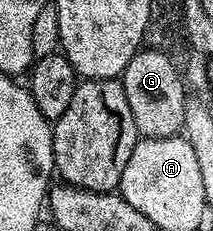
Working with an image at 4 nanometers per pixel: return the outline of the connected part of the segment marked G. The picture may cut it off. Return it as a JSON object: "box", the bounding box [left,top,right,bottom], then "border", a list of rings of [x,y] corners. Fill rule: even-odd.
{"box":[120,49,186,138],"border":[[[139,49],[120,75],[124,96],[128,96],[128,108],[132,108],[132,120],[136,120],[142,138],[173,138],[183,133],[186,124],[186,86],[177,64],[166,53],[165,49]]]}

